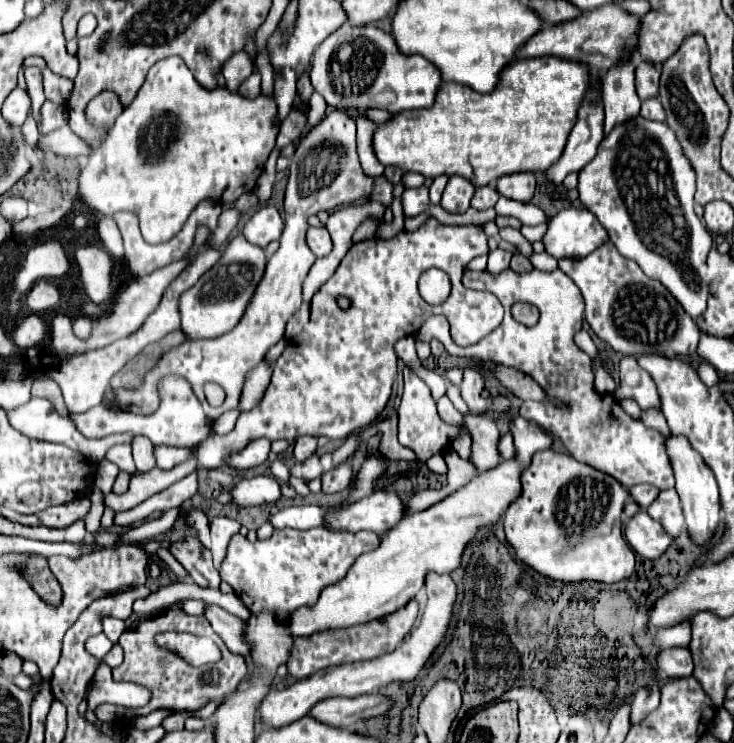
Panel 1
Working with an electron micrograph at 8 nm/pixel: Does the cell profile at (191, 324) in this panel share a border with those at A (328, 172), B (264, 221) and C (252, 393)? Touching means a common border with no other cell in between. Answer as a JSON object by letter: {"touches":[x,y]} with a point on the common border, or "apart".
{"A":{"touches":[242,313]},"B":{"touches":[252,243]},"C":"apart"}

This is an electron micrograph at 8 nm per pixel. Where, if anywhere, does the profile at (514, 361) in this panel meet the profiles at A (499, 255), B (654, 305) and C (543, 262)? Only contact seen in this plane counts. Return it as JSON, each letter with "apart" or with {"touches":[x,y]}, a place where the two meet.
{"A":{"touches":[496,273]},"B":{"touches":[578,289]},"C":{"touches":[544,271]}}

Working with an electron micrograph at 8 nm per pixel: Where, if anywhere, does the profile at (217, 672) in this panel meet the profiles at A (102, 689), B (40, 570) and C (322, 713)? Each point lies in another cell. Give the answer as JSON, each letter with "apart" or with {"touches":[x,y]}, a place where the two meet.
{"A":{"touches":[123,706]},"B":"apart","C":"apart"}

